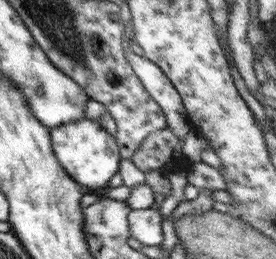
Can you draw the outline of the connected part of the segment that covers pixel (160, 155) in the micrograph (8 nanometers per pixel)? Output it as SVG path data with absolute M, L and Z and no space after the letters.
M167 124L142 141L131 161L145 173L148 170L158 170L166 177L179 170L189 173L194 162L184 155L182 144L183 140Z

